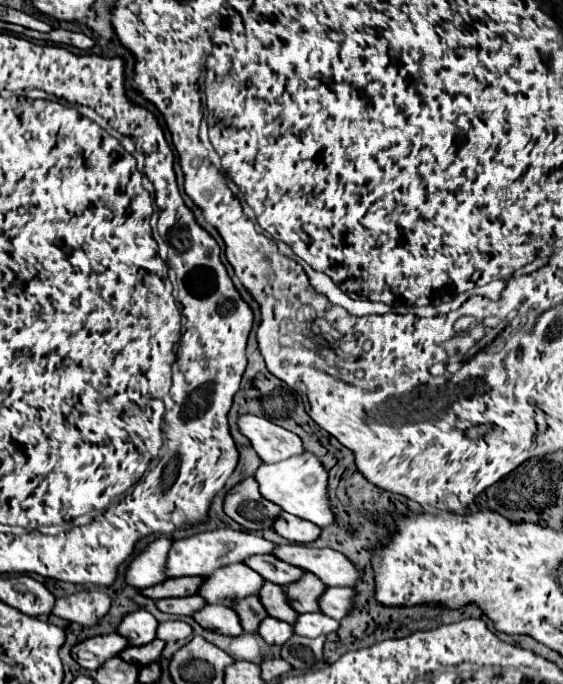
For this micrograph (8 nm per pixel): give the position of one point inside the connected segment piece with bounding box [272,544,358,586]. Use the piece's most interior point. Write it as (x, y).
(331, 567)

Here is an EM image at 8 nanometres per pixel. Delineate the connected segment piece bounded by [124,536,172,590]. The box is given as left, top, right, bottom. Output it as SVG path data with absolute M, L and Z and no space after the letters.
M160 536L152 540L128 566L124 582L134 588L148 588L152 584L164 582L166 572L164 572L164 556L168 554L168 540L170 536Z

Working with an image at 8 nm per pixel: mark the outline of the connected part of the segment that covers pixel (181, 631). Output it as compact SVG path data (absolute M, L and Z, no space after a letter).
M182 620L158 624L158 630L156 630L156 638L164 640L164 642L184 640L184 638L190 638L190 636L192 636L192 628L186 622L182 622Z

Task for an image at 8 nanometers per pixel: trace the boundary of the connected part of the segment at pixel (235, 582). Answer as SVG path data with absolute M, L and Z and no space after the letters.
M228 564L208 574L202 580L198 594L208 604L232 606L236 600L256 594L262 582L262 576L258 572L252 572L252 568L248 568L246 564Z

